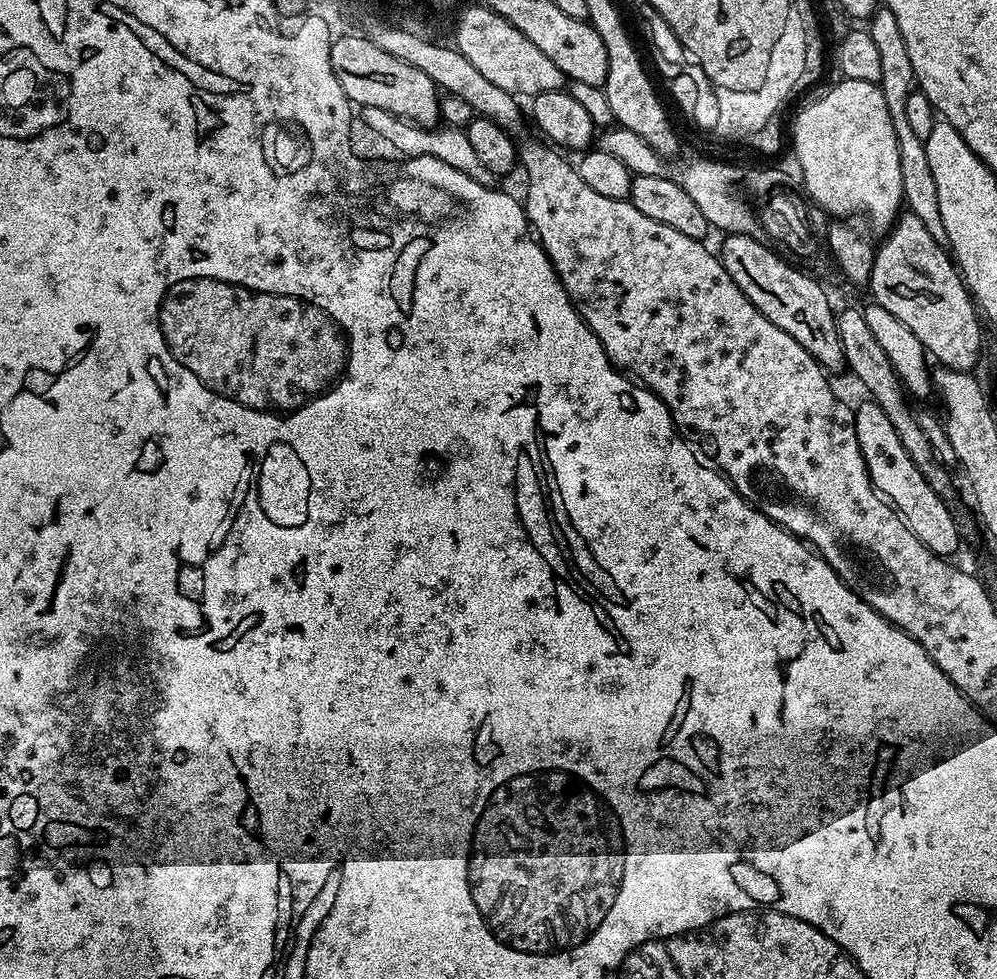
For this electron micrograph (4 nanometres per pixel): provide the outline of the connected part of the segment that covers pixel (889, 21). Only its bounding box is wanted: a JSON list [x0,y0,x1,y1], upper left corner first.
[868,10,945,234]

